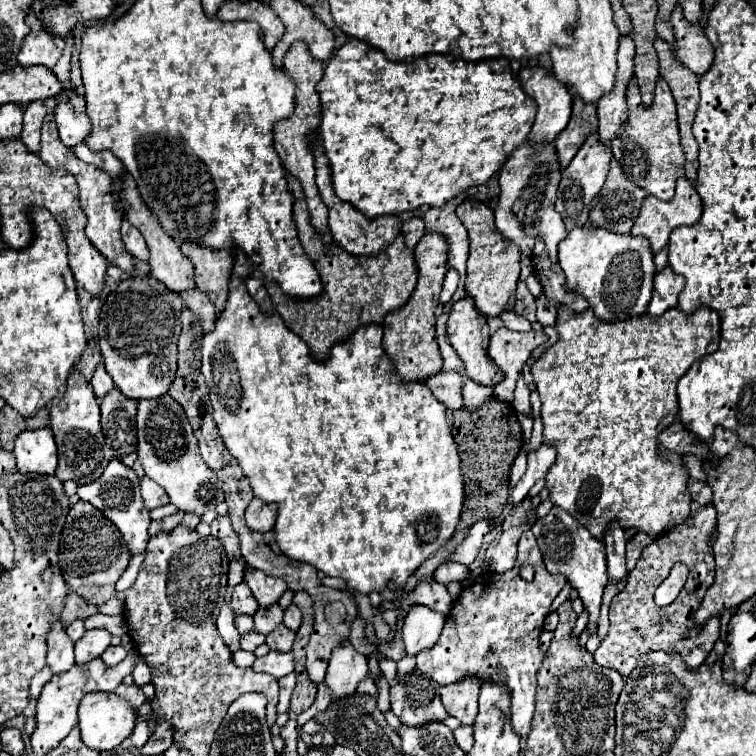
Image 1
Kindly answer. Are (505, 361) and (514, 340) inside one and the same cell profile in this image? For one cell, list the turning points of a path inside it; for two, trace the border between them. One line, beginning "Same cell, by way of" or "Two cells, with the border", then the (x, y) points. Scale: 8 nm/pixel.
Same cell, by way of (506, 361)

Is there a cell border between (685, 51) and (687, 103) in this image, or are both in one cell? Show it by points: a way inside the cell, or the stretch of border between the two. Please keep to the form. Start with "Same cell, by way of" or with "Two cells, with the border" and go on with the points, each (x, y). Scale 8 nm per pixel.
Two cells, with the border (674, 48), (676, 57), (686, 67), (688, 67), (688, 69), (691, 69), (696, 75), (698, 75), (698, 77), (700, 77)

